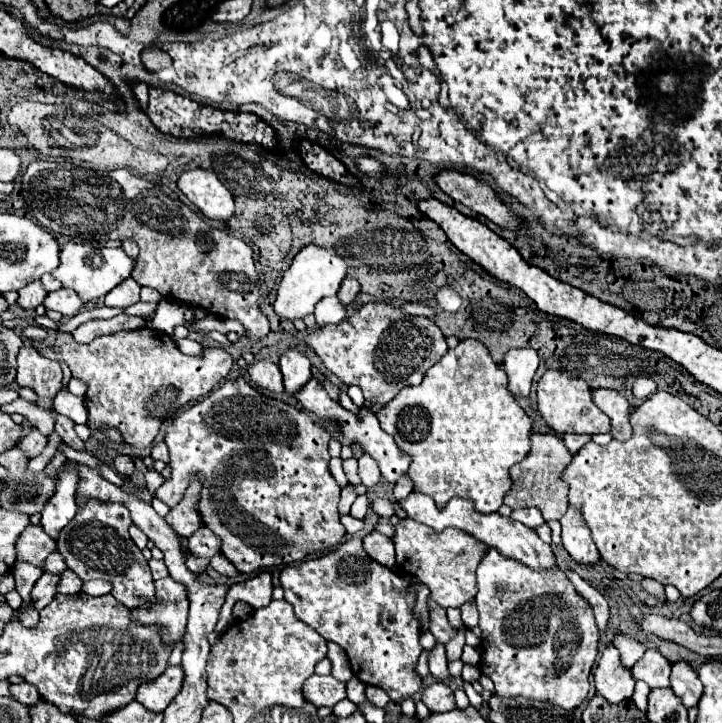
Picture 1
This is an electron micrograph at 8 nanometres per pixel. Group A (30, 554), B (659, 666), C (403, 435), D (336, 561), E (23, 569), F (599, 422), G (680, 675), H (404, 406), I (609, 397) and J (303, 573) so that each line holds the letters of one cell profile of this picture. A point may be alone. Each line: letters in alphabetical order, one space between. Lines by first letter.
A
B
C H
D J
E
F
G
I

